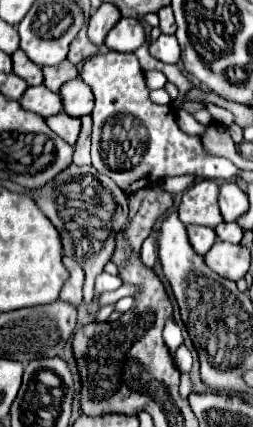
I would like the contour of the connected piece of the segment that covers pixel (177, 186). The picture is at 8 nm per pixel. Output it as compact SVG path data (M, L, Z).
M194 176L168 177L163 180L162 188L170 194L178 194L178 192L184 192L188 186L192 186L192 182L194 182Z

